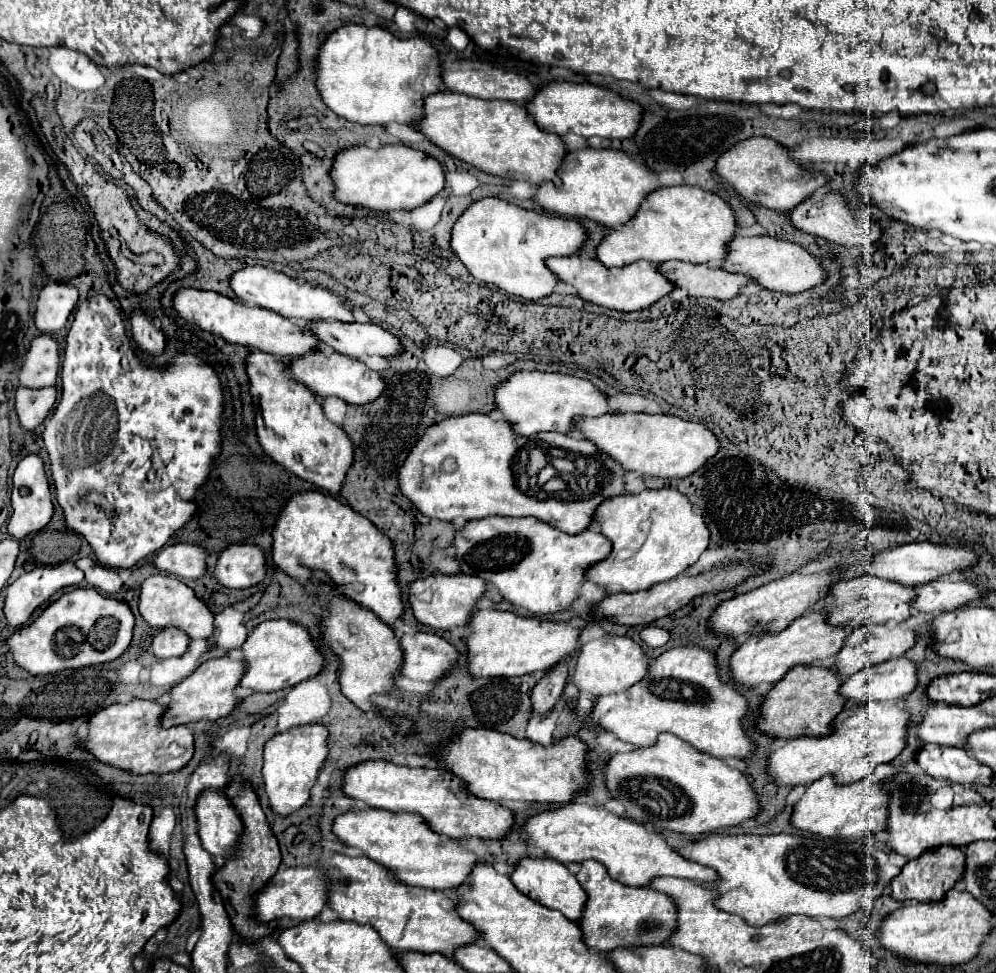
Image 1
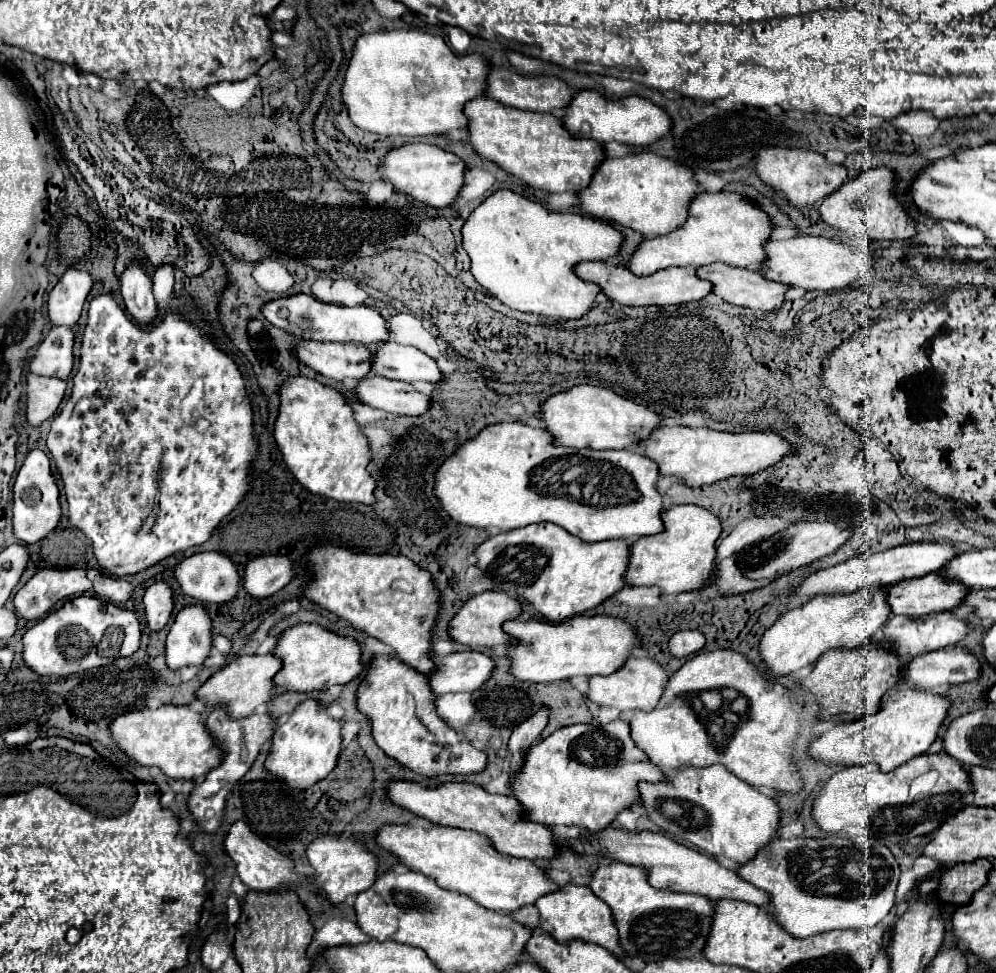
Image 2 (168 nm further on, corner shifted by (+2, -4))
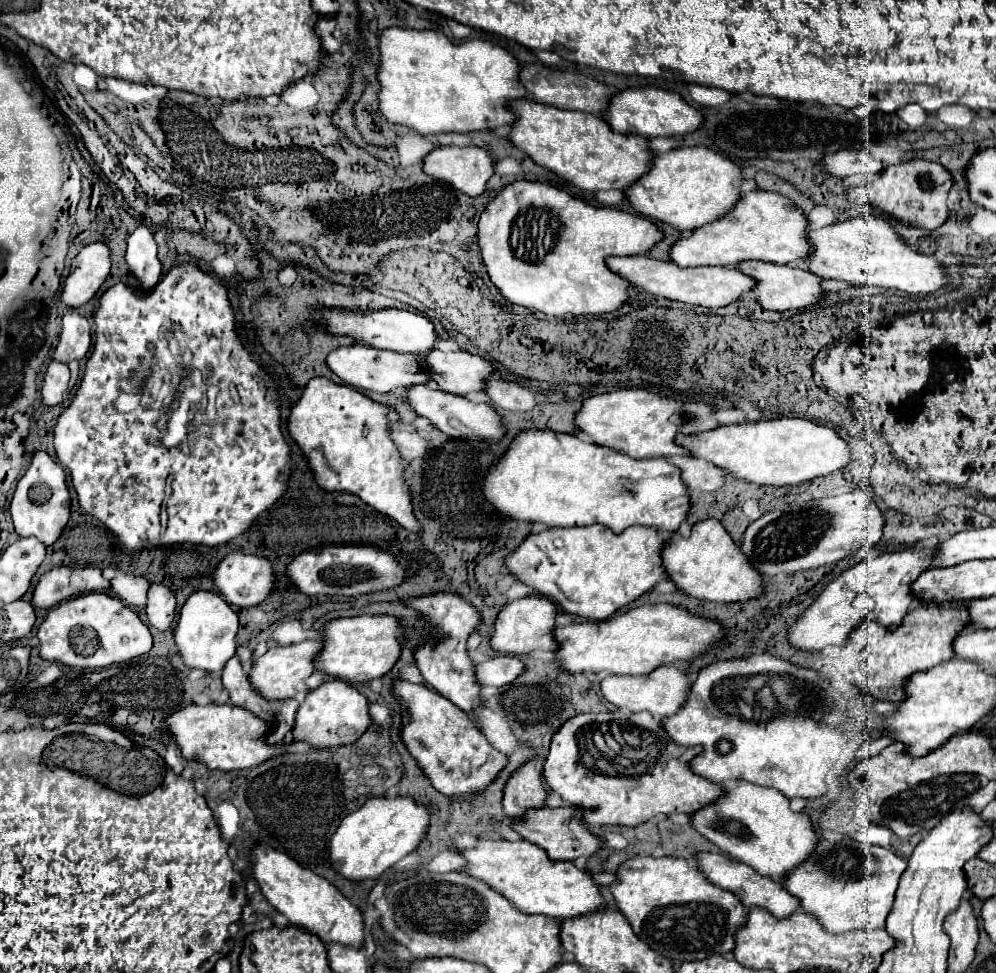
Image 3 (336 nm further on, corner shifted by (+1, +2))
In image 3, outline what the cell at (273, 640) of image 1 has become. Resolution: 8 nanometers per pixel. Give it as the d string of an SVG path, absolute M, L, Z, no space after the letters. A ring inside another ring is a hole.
M388 615L332 619L324 623L320 641L324 645L314 657L316 671L352 683L364 683L388 673L400 655L400 629L396 625L396 619Z

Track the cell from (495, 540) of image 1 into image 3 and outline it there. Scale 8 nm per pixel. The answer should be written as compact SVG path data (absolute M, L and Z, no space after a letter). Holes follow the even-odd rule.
M590 525L590 527L568 527L568 529L544 529L540 533L530 533L528 537L524 537L524 541L514 549L510 551L506 557L504 557L504 567L524 585L532 587L536 593L548 597L550 601L554 601L556 605L562 607L562 611L566 613L572 613L572 615L578 615L578 617L584 617L584 619L594 619L594 621L602 621L602 619L608 619L614 611L618 611L620 607L628 605L630 601L634 601L636 597L640 597L642 593L650 591L658 581L664 581L666 575L664 575L664 569L662 569L662 563L660 563L660 547L664 545L662 539L658 539L656 535L656 529L648 529L648 527L628 527L626 531L622 533L612 533L608 531L604 525Z

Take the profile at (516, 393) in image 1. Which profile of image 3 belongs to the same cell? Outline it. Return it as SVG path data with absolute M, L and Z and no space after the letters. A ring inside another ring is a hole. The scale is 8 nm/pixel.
M620 389L586 397L582 401L582 407L576 411L574 423L578 431L594 439L594 443L608 445L614 451L630 455L632 459L688 455L688 451L674 443L676 433L692 435L720 425L712 419L712 407L704 403L680 403L648 393L644 389Z

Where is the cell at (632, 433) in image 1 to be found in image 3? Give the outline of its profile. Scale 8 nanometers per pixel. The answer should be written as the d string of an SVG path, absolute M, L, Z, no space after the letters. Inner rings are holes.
M772 419L756 423L722 425L694 435L676 435L676 443L692 457L704 459L728 475L756 485L798 485L814 477L828 475L850 463L852 455L846 443L830 427L808 419Z

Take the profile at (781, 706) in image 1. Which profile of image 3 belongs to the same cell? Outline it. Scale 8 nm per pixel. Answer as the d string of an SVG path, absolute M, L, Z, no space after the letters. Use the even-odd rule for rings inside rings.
M918 605L916 609L912 609L902 623L896 629L888 629L888 627L880 627L880 623L868 623L864 627L860 627L858 631L850 633L848 643L854 645L854 649L858 651L860 657L860 665L858 665L858 673L852 675L850 683L854 687L858 687L860 691L864 691L866 695L878 699L878 701L900 701L904 697L904 689L900 679L904 679L904 675L910 675L912 671L924 671L930 669L938 663L950 661L952 659L952 639L968 625L968 613L962 607L944 607L944 605Z

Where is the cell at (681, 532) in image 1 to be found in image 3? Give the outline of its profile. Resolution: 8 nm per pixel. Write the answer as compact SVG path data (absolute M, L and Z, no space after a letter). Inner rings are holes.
M718 519L696 521L688 537L676 531L662 547L660 557L668 579L690 597L732 603L740 599L752 599L762 593L760 573L750 567L748 559L742 555L742 551L738 551L738 545L730 539Z

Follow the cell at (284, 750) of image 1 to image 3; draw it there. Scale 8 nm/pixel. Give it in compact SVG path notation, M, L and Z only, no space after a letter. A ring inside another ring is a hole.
M330 679L322 683L320 687L312 689L306 699L300 703L296 711L296 723L292 729L294 741L308 743L312 749L318 751L334 751L338 747L354 743L368 727L368 701L364 695L360 695L354 687L340 679Z

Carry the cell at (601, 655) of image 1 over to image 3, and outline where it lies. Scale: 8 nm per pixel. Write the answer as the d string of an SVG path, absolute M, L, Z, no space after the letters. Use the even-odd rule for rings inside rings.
M660 665L656 667L652 673L648 675L640 675L640 677L630 677L630 675L608 675L602 679L600 683L600 693L602 697L616 705L618 709L630 709L630 711L648 711L654 717L662 719L668 717L672 713L676 713L676 709L680 707L680 703L684 703L684 697L688 695L688 687L690 687L690 679L688 675L684 675L680 669L676 669L674 665Z

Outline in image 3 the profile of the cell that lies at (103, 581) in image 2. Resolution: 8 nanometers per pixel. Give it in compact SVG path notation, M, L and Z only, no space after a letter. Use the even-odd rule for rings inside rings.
M106 567L102 571L102 575L110 581L112 593L122 603L126 603L128 607L144 607L146 605L146 591L150 587L146 577L128 575L128 573L122 573L120 569L112 569L112 567Z

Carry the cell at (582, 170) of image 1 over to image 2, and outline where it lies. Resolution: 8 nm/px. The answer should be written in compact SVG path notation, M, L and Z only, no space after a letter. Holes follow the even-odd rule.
M637 153L619 159L605 159L591 185L579 193L579 207L583 213L631 227L645 237L661 237L683 225L691 201L699 195L697 187L699 185L689 167L655 153Z

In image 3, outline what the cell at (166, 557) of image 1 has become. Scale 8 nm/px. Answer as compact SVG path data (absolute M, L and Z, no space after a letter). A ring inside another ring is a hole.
M230 553L226 555L216 569L210 573L210 579L216 587L216 591L234 607L252 607L262 603L268 593L272 591L274 585L274 575L272 575L272 565L264 559L264 557L256 557L256 555L246 555L246 553Z

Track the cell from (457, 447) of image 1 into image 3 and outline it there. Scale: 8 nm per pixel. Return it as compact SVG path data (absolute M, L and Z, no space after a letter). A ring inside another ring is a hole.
M552 429L520 431L512 439L508 451L486 469L482 477L482 495L486 503L492 505L504 519L544 523L550 527L584 527L600 523L614 533L622 533L632 525L672 533L680 527L690 507L686 485L680 479L680 469L666 463L662 457L630 459L628 455L616 453L610 447L586 443L578 435L556 433Z

